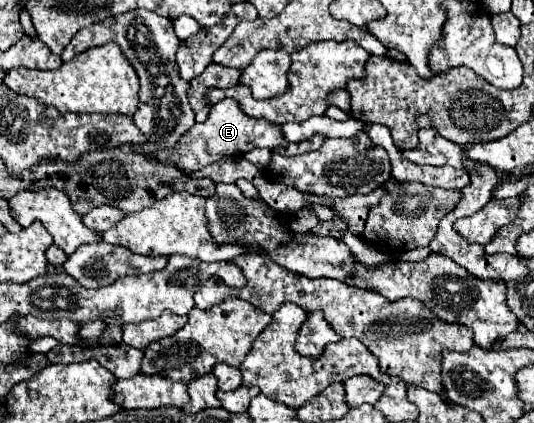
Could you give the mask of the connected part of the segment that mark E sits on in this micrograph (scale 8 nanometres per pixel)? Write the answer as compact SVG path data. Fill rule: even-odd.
M223 99L211 107L211 113L205 123L195 123L179 141L173 149L159 153L159 161L163 163L173 163L179 169L185 171L197 171L203 169L211 163L217 163L221 159L229 159L229 155L245 155L251 149L257 147L287 147L285 135L281 135L281 127L273 125L271 121L265 119L255 119L245 113L241 113L241 107L235 99Z

